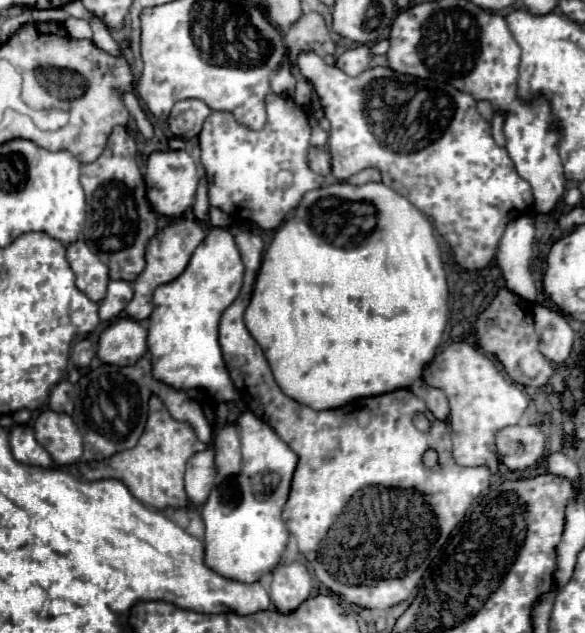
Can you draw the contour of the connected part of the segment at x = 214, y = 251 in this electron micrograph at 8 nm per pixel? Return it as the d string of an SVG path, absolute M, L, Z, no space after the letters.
M212 228L202 246L198 246L190 258L188 268L174 282L162 284L154 292L154 312L148 318L148 352L156 380L174 390L206 388L216 400L232 400L245 411L246 407L226 370L218 342L220 316L238 296L242 276L244 264L232 234L224 228Z

